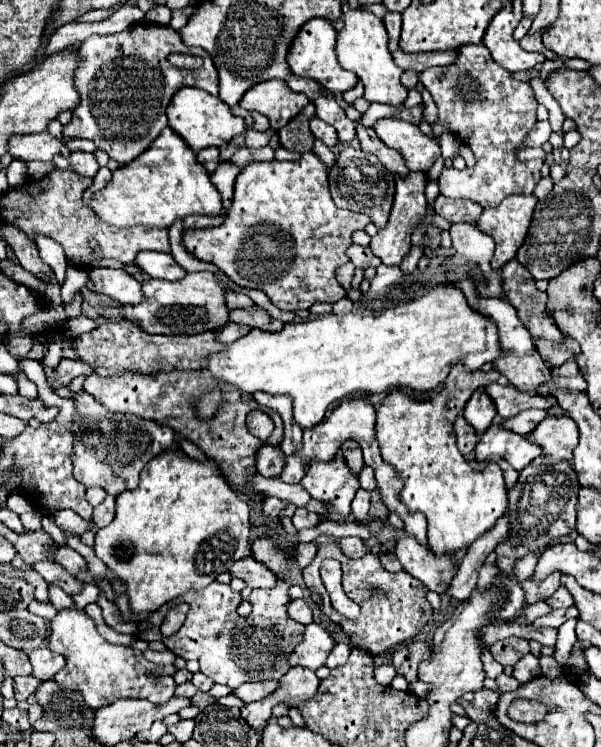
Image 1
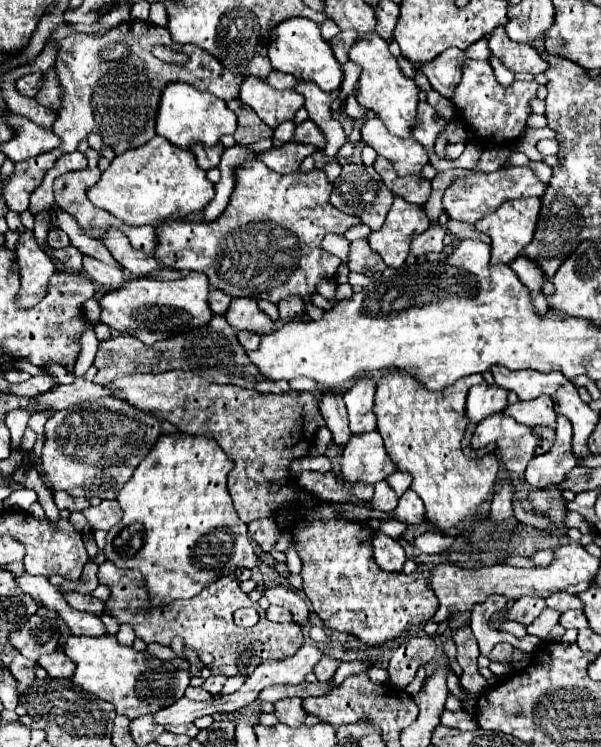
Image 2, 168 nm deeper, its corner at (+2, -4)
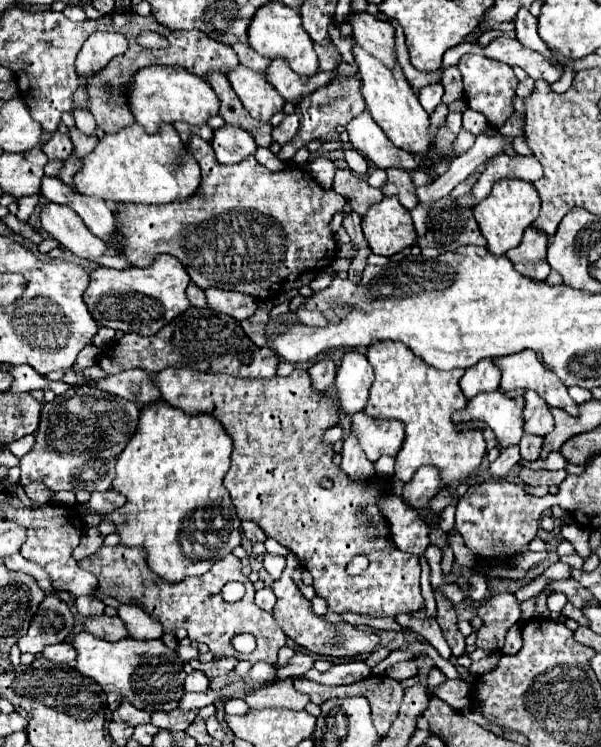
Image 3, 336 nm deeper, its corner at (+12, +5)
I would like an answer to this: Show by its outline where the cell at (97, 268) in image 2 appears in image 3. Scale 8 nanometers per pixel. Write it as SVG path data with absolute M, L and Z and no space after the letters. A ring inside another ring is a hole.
M46 202L40 212L40 220L42 228L72 254L86 260L96 260L106 254L104 242L96 240L96 236L92 236L88 228L80 224L80 216L76 216L72 208Z

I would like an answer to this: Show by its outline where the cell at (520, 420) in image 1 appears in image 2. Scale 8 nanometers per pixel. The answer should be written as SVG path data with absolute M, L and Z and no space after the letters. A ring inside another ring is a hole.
M534 427L534 433L538 433L538 437L540 437L534 455L545 454L554 445L554 431L550 427Z

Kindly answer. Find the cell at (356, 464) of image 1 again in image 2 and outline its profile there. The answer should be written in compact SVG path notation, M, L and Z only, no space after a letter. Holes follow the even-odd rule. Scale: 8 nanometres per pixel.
M324 391L320 397L320 413L322 413L328 429L334 435L334 443L344 445L352 437L352 433L348 429L348 415L346 415L346 405L344 405L342 393Z

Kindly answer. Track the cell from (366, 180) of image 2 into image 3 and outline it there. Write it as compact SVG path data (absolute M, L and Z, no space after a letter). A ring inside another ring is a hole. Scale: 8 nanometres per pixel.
M350 168L336 170L332 190L336 194L344 196L350 202L352 210L356 210L358 216L366 216L368 208L374 206L374 204L378 204L384 198L384 194L378 188L372 188L366 180L362 180Z

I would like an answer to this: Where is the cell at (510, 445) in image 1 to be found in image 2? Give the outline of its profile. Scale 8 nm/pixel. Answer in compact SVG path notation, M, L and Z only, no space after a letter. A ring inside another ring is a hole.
M494 413L480 421L472 433L470 445L474 449L496 443L496 453L512 473L524 473L528 461L534 457L538 445L538 435L532 433L532 427L520 425L504 413Z

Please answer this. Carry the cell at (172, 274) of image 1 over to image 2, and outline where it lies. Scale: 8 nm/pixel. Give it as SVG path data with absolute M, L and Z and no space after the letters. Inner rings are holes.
M106 229L104 237L100 239L104 243L104 247L110 251L110 255L128 271L132 271L136 277L142 275L150 275L158 269L162 269L162 265L148 253L134 249L128 241L128 237L120 231L120 229Z

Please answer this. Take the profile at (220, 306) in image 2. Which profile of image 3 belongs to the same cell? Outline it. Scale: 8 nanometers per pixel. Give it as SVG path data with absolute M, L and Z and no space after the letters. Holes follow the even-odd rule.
M190 282L190 286L188 286L186 294L188 294L188 300L190 300L190 304L192 304L192 306L198 306L198 308L204 308L204 306L206 306L204 290L202 290L202 288L196 288L196 284L192 284L192 282Z

